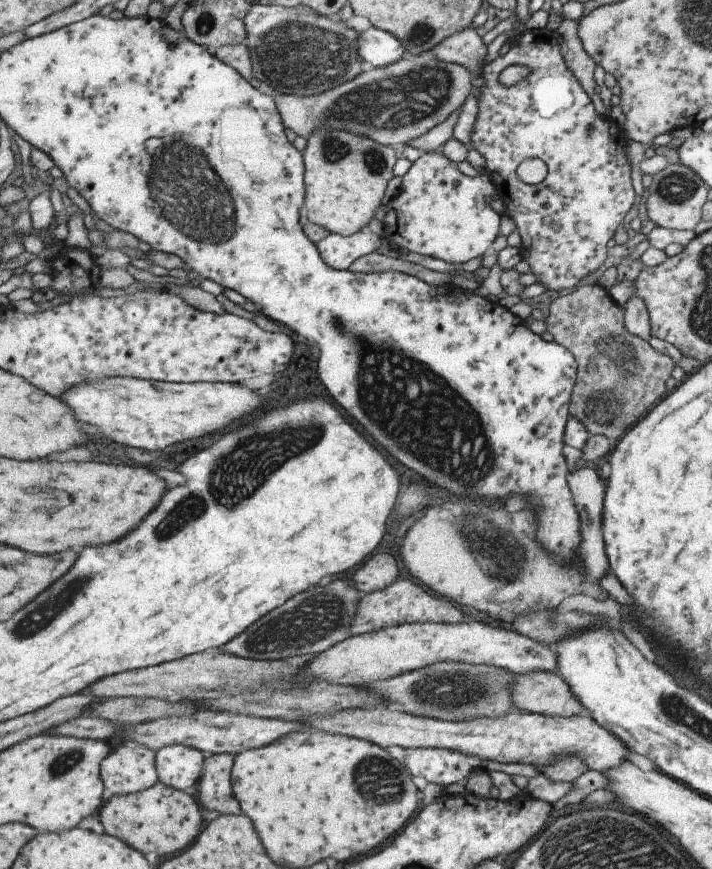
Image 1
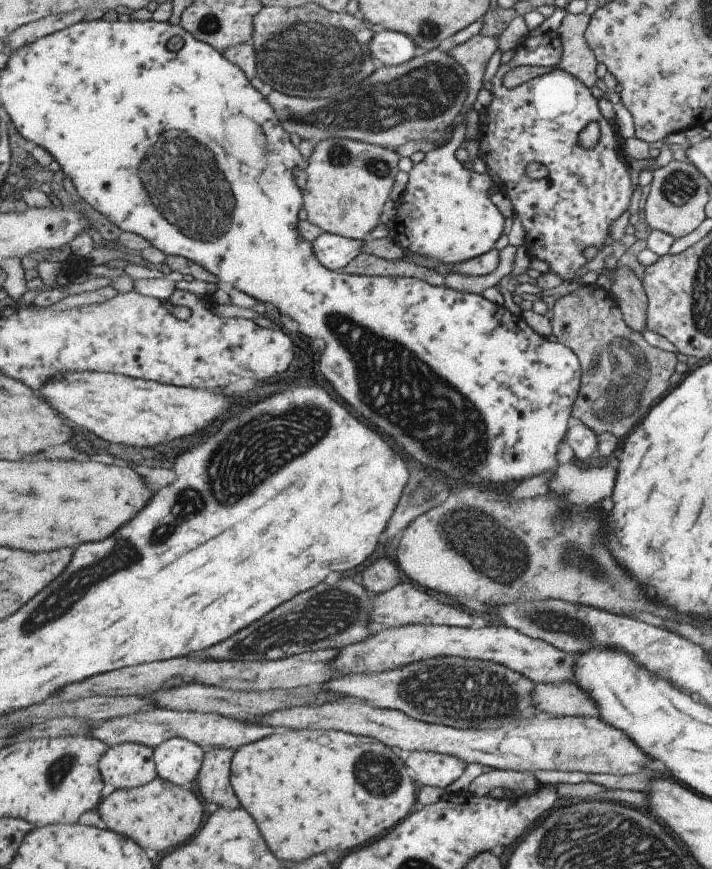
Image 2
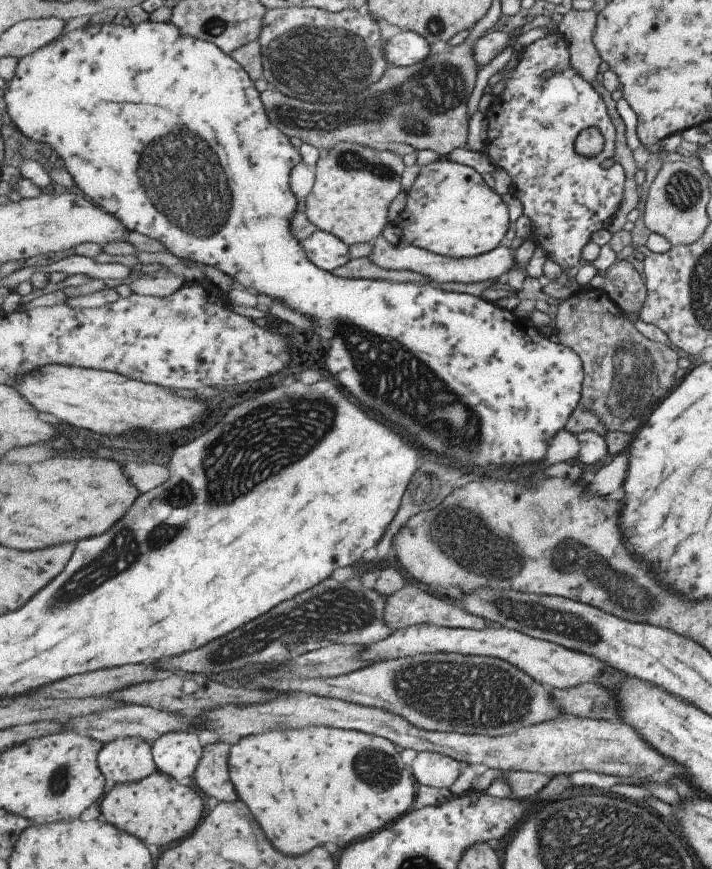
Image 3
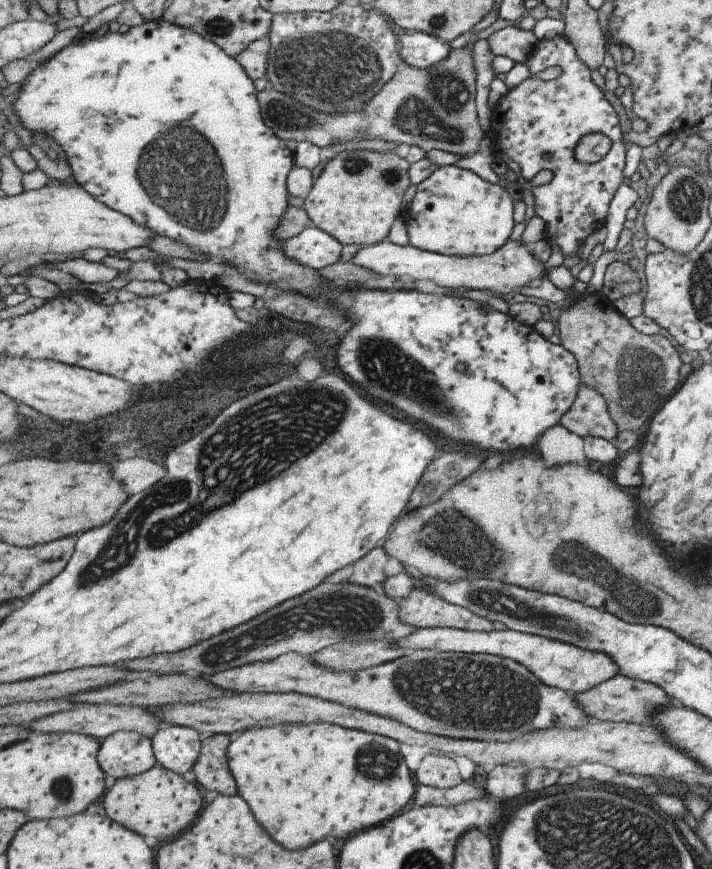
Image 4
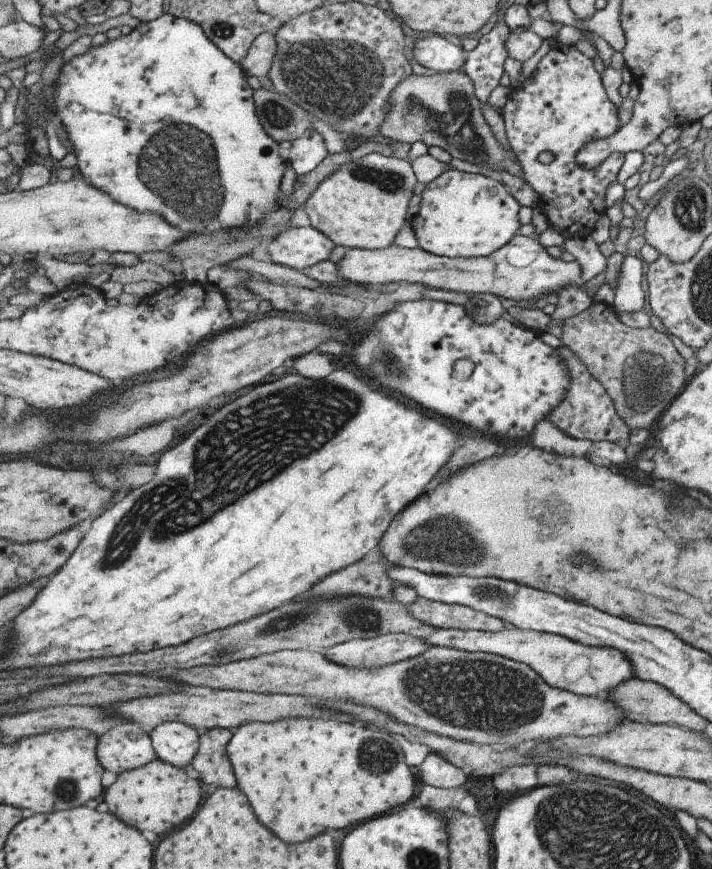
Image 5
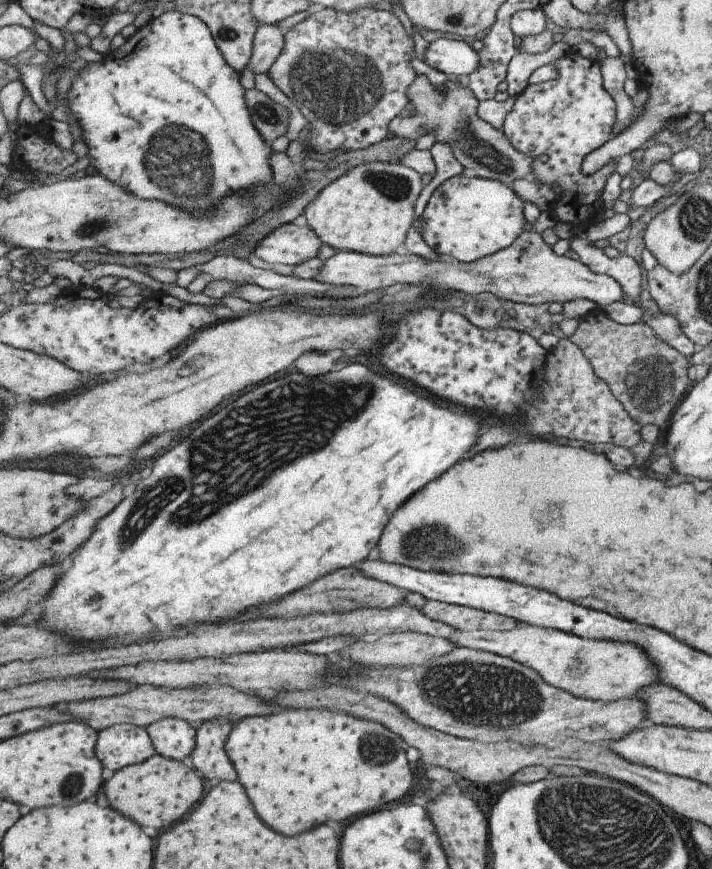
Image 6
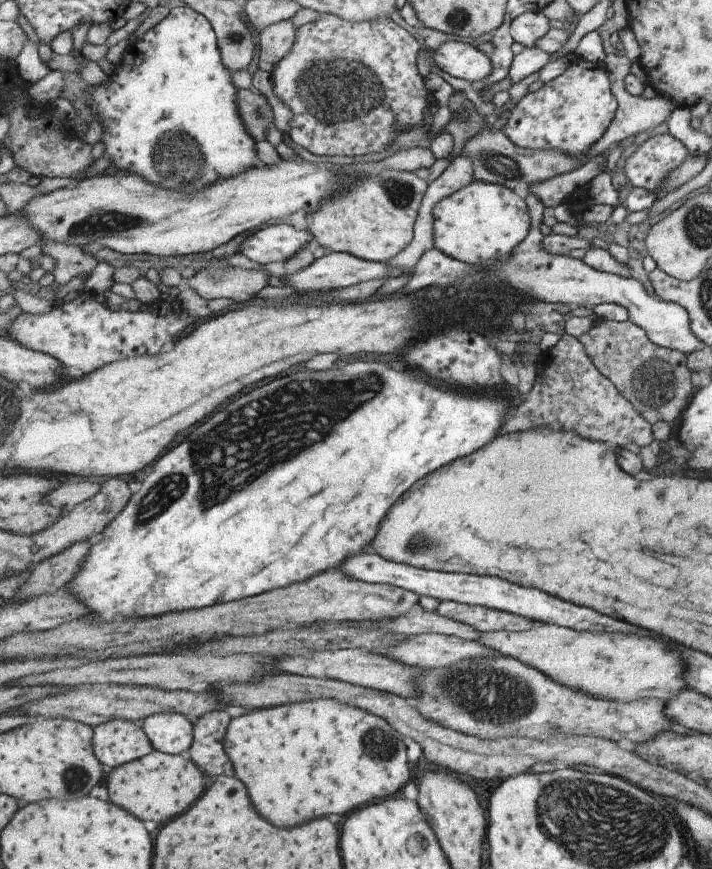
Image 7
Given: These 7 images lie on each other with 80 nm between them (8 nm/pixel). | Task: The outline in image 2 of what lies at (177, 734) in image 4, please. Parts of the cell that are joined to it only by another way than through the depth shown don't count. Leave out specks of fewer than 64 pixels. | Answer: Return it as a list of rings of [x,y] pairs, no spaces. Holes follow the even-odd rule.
[[[172,738],[154,749],[158,776],[184,787],[199,776],[208,750],[184,738]]]

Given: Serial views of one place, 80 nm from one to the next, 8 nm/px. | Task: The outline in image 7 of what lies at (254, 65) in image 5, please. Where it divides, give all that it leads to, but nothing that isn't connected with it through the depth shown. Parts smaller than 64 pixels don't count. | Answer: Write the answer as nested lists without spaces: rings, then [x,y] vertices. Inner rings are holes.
[[[291,20],[273,24],[272,27],[265,28],[265,31],[255,34],[260,41],[260,69],[273,73],[277,64],[288,56],[291,48],[297,42],[297,32],[299,27],[293,26]]]

